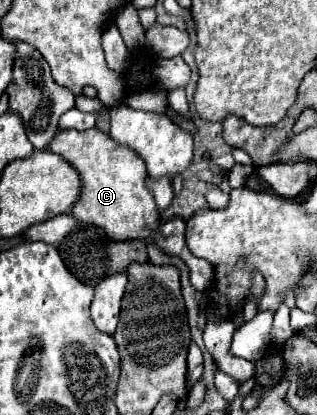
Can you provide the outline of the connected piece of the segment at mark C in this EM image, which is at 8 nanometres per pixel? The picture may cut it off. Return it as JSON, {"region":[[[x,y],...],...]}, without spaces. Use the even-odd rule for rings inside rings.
{"region":[[[97,127],[87,131],[59,131],[49,149],[63,159],[67,159],[81,175],[81,199],[73,207],[73,217],[101,227],[109,239],[115,241],[133,241],[133,239],[151,239],[161,251],[171,257],[181,257],[189,267],[189,279],[197,291],[205,291],[213,281],[213,267],[209,261],[193,257],[189,247],[185,245],[185,221],[181,217],[173,217],[169,221],[161,221],[159,209],[155,205],[153,193],[147,189],[147,169],[145,161],[133,153],[129,147],[117,145],[107,133]]]}

